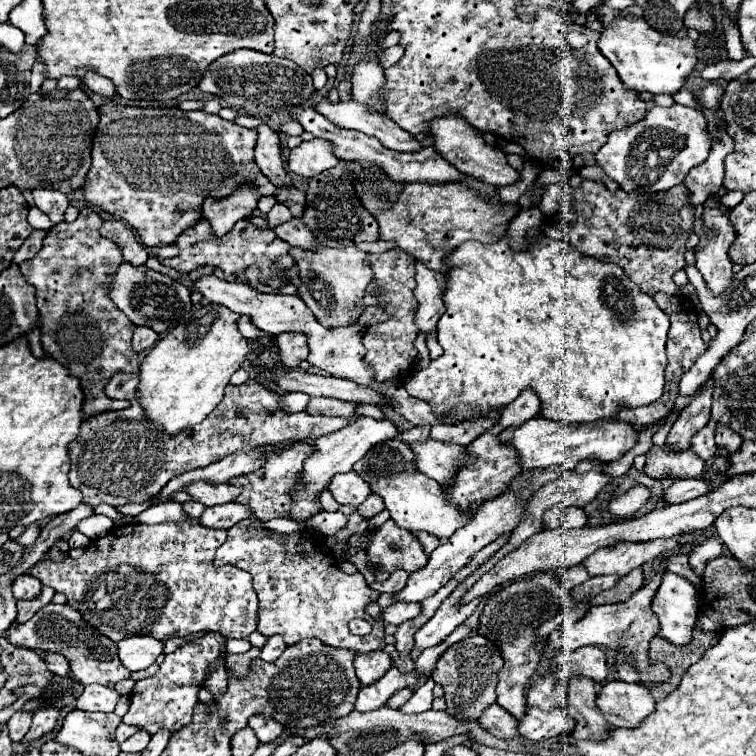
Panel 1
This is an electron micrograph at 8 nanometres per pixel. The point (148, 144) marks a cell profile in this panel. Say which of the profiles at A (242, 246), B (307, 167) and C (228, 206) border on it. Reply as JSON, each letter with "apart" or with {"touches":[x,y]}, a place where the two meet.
{"A":{"touches":[186,230]},"B":"apart","C":{"touches":[230,195]}}

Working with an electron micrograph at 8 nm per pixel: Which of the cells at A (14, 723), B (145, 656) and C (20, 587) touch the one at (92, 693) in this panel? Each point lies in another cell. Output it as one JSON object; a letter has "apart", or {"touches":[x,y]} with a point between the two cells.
{"A":"apart","B":"apart","C":"apart"}

